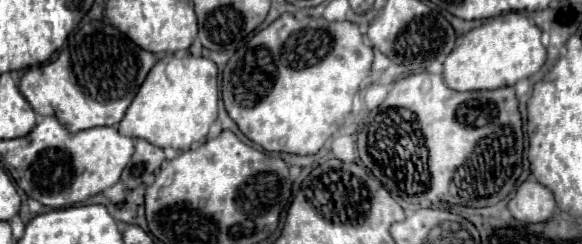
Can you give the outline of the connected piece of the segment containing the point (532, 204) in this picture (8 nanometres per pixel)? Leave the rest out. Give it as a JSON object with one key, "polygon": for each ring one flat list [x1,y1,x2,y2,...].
{"polygon":[[530,178,518,186,508,208,516,220,546,222,556,210,556,200,550,188]]}

